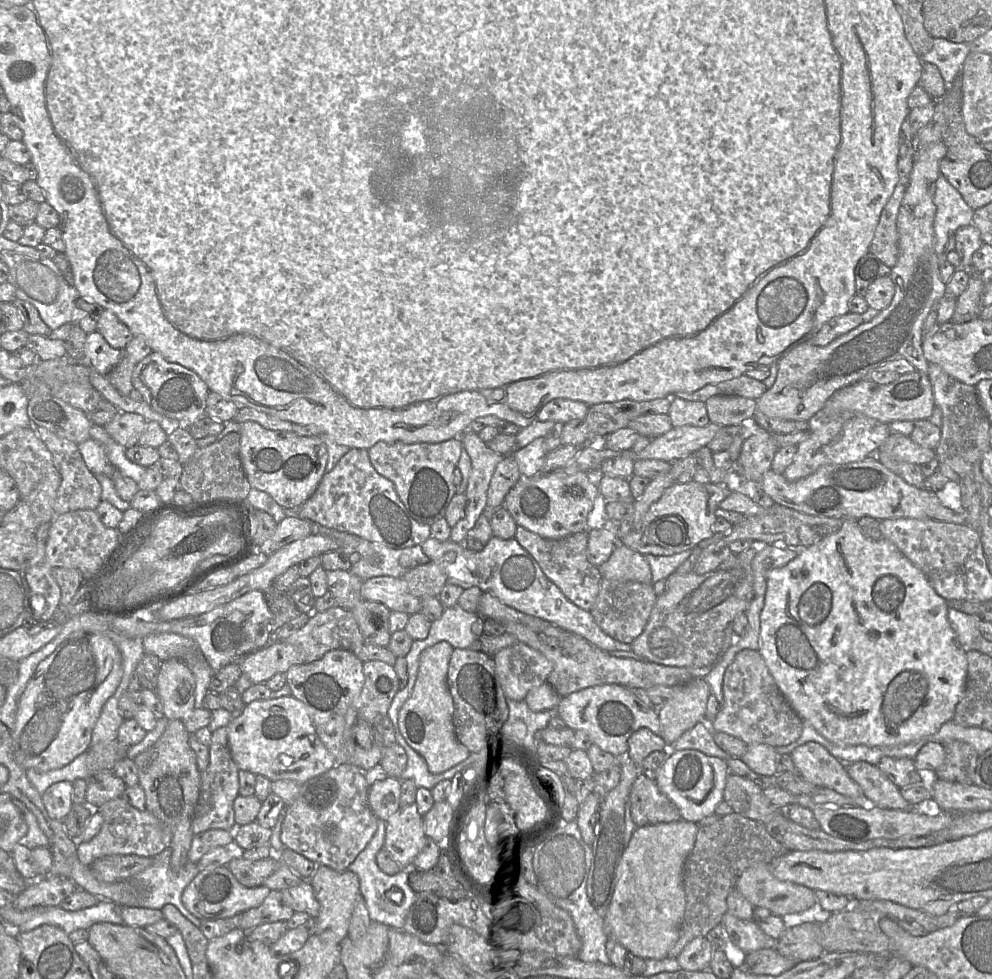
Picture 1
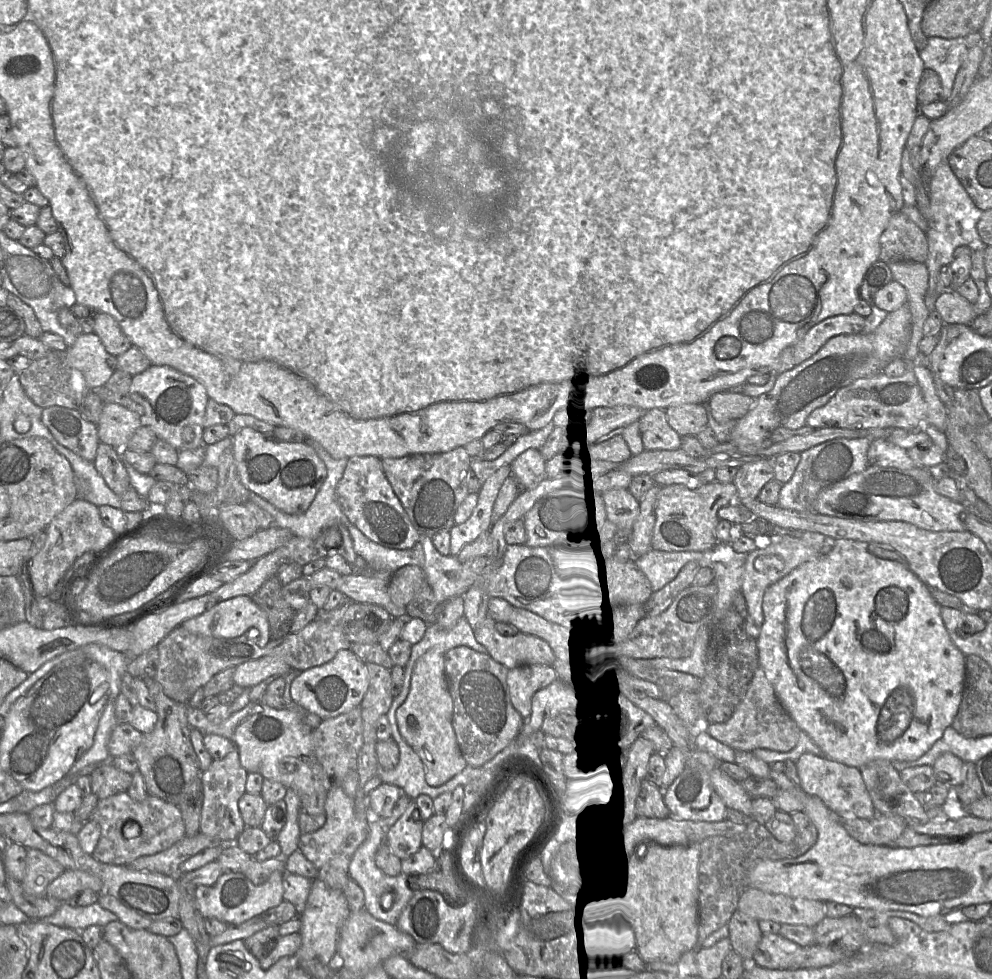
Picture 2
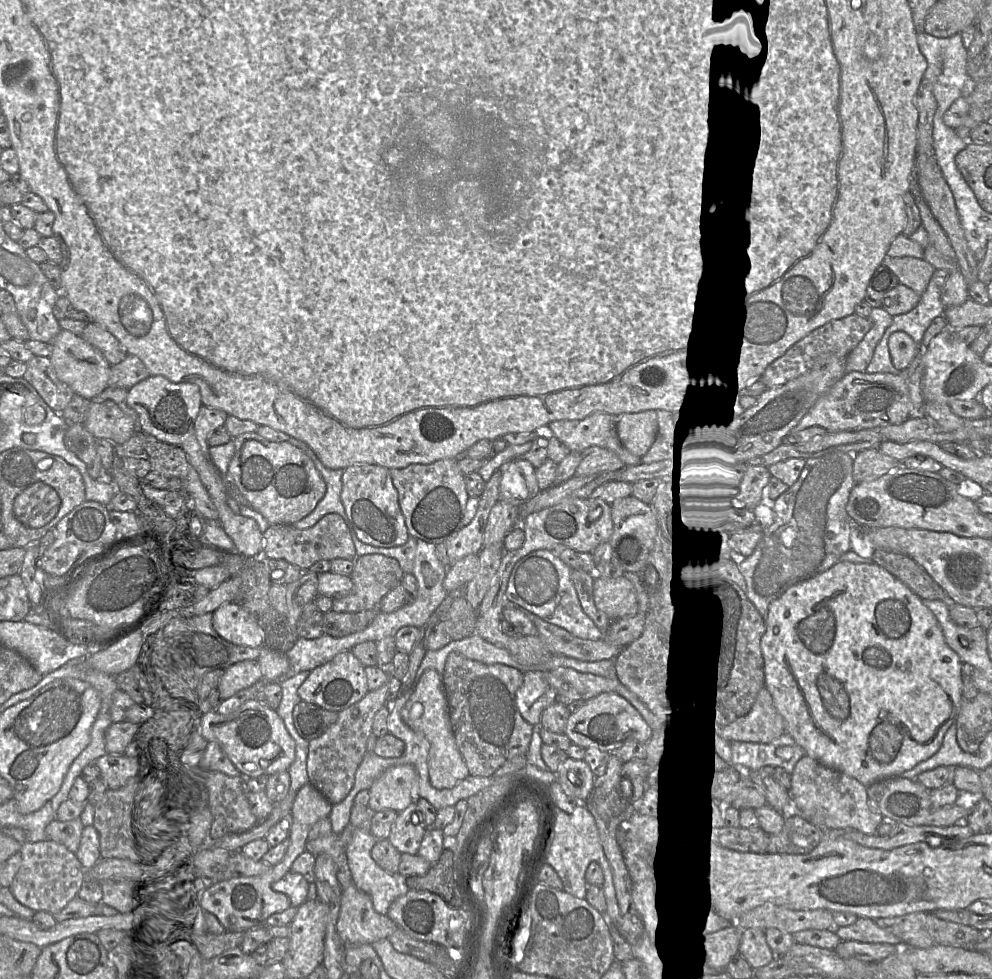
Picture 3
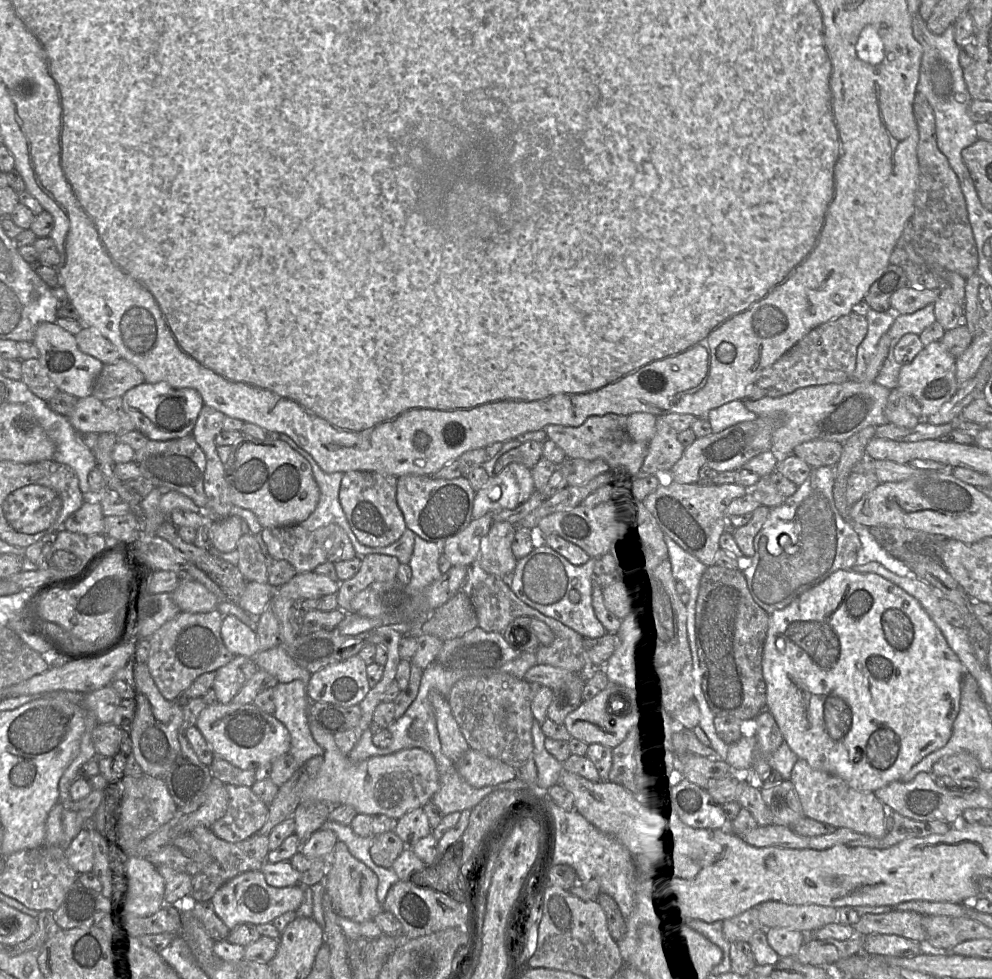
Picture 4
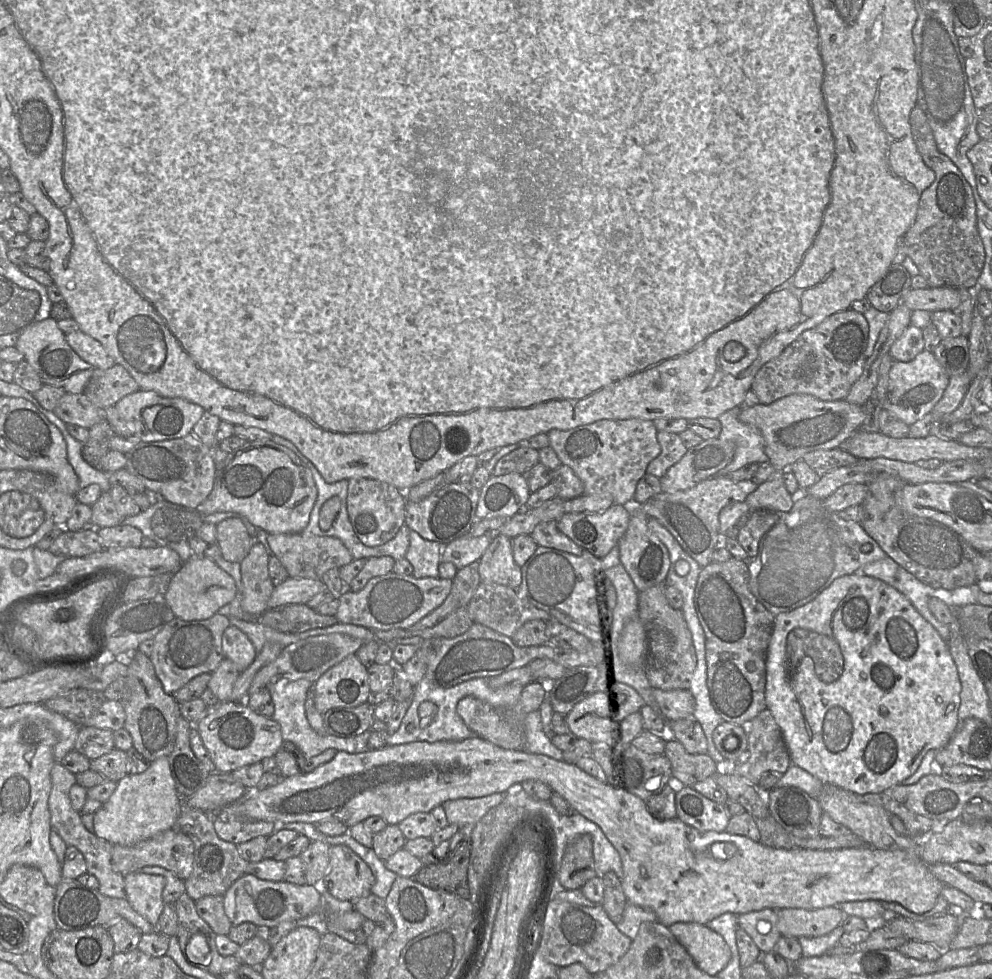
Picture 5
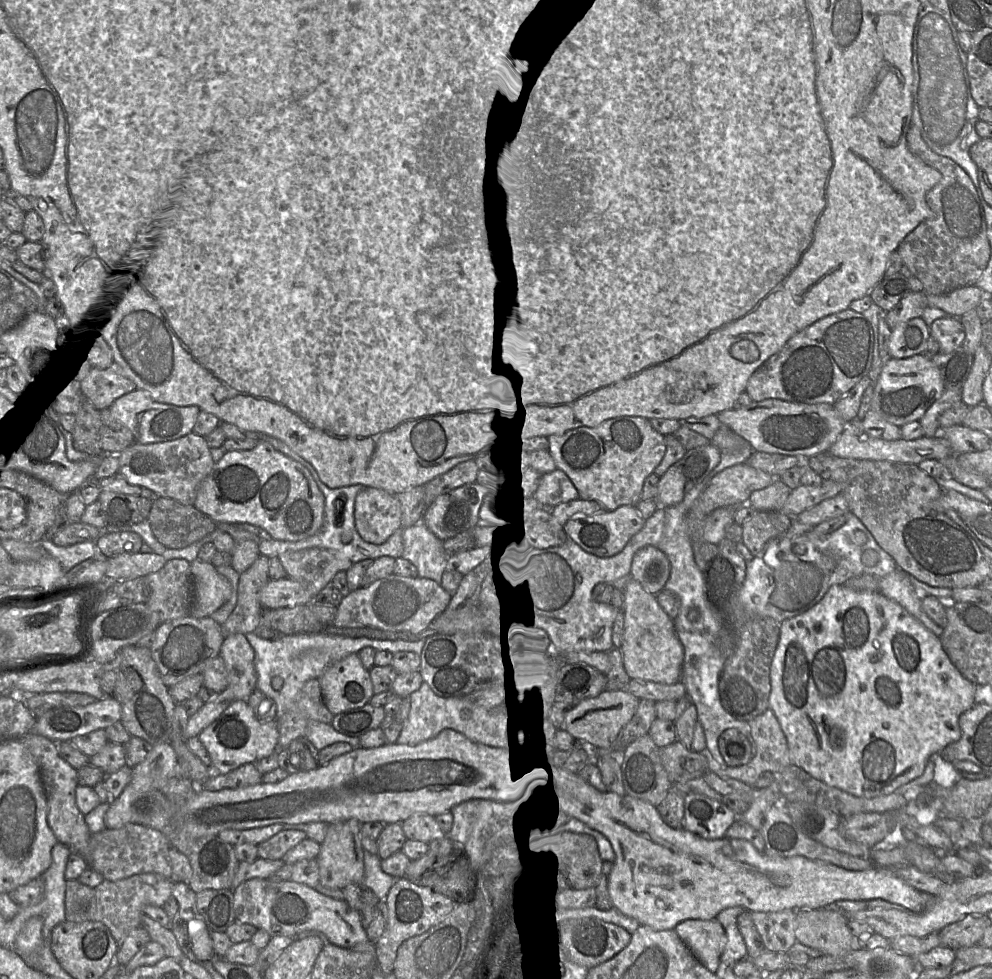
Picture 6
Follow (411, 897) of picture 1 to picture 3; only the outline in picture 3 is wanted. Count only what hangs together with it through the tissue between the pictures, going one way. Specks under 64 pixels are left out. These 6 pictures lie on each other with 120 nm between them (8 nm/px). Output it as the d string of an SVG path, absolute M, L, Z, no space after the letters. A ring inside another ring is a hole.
M370 825L359 827L346 847L346 856L353 884L370 895L376 912L387 915L391 904L405 892L406 877L390 874L374 861L371 852L377 841Z

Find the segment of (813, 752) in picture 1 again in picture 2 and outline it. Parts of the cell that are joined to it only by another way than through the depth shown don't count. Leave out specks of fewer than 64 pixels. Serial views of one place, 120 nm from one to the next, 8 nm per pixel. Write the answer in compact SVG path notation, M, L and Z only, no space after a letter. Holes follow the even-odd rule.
M803 753L796 762L800 787L809 795L818 797L833 812L842 817L870 819L878 813L862 778L860 769L820 757Z

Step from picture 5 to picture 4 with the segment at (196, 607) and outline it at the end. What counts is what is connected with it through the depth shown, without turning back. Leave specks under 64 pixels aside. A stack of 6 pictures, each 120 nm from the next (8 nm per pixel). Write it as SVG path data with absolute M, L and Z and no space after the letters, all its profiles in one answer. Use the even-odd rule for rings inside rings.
M187 573L171 596L181 612L208 613L217 609L219 597Z

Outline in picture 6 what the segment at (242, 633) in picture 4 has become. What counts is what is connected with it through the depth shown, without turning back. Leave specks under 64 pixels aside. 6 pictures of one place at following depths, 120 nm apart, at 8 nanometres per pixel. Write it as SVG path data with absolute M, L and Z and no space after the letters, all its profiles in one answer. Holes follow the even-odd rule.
M244 634L225 637L220 656L227 669L227 688L232 690L232 700L247 701L256 689L255 652Z

